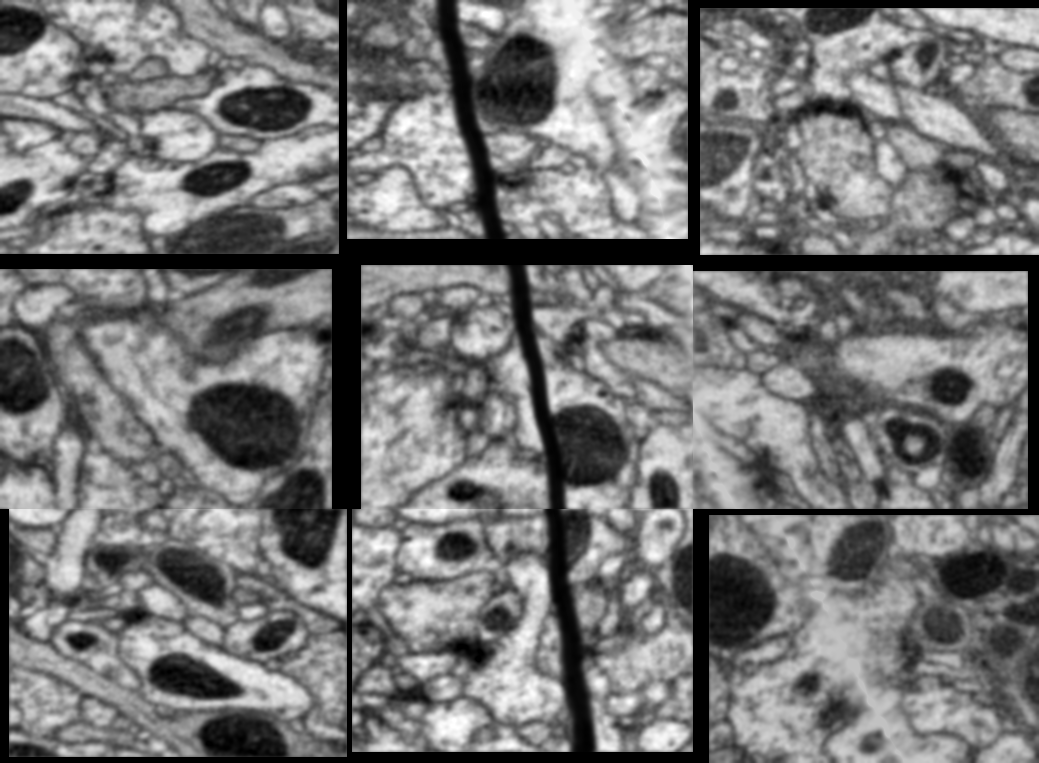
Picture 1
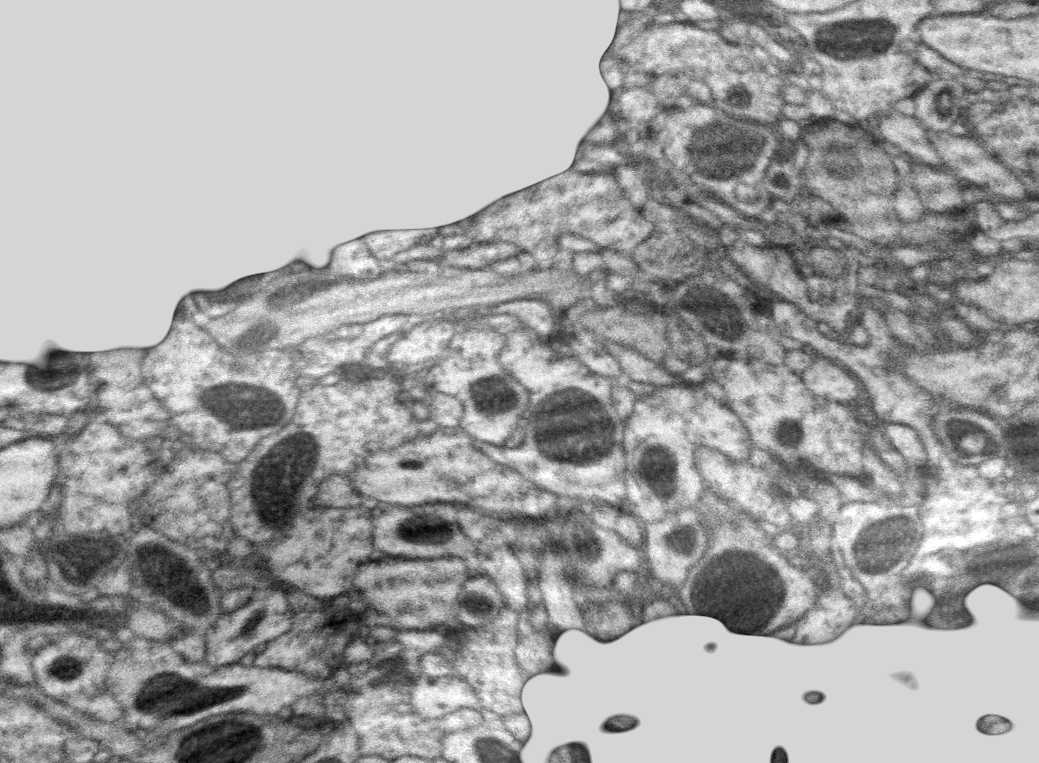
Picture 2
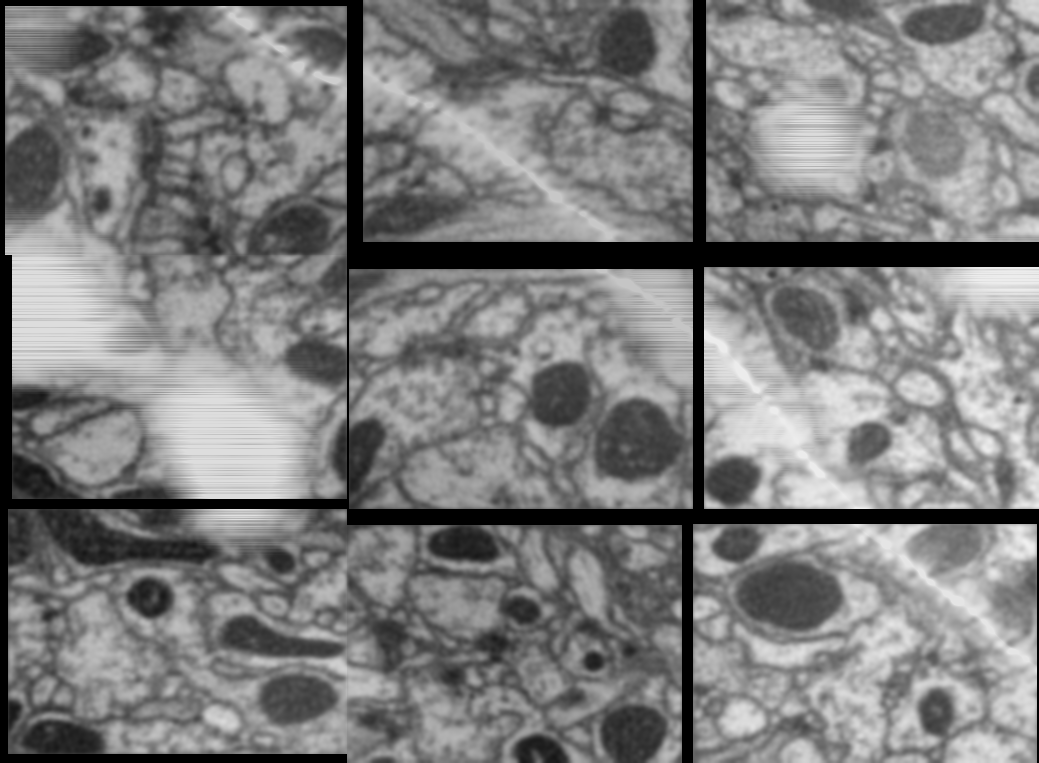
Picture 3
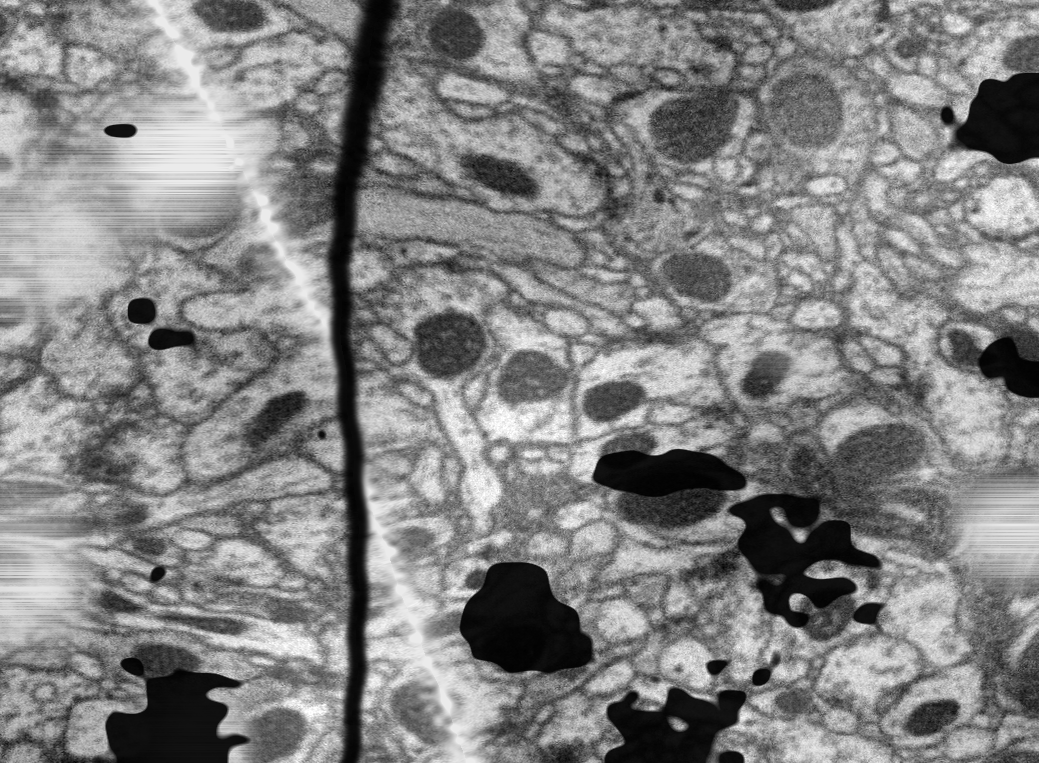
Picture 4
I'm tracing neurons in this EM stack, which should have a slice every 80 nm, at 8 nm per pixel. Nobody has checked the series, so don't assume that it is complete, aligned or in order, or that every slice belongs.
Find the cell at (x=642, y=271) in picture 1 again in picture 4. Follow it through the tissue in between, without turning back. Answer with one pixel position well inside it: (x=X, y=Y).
(x=511, y=165)

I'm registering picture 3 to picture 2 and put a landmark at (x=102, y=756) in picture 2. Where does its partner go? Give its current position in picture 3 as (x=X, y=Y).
(x=179, y=692)

